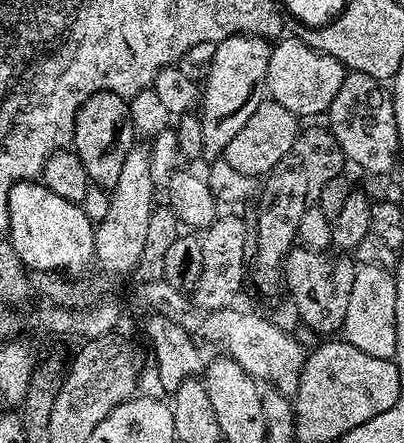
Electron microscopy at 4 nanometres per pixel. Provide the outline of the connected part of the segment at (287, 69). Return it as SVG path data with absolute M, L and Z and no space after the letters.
M295 36L283 38L281 37L272 46L266 83L267 97L273 102L282 104L286 112L295 114L300 120L312 118L315 114L323 115L330 108L334 96L338 96L338 88L342 88L345 66L334 60L334 56L326 56L311 50L305 42L301 42Z

